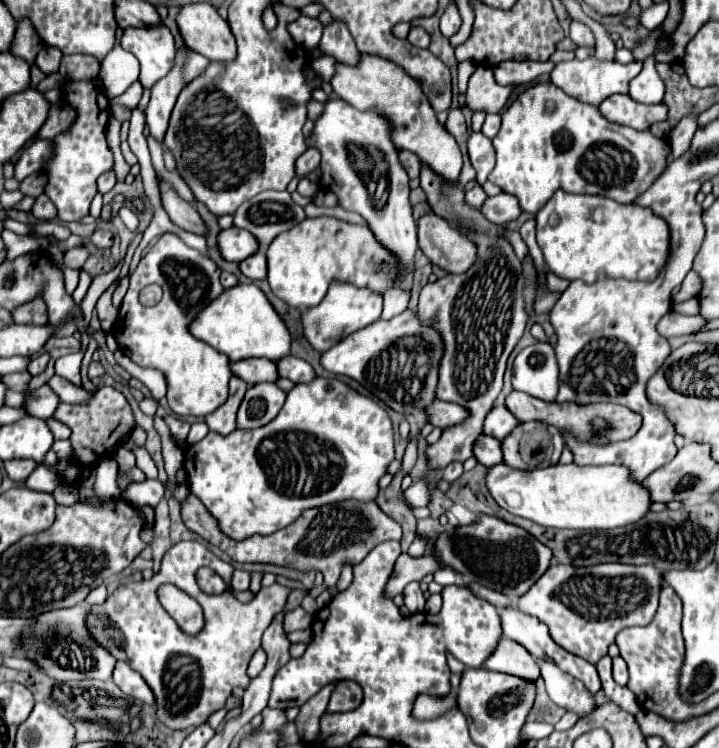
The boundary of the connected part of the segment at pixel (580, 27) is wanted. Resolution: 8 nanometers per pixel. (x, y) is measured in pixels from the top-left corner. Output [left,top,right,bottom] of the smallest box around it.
[569,21,595,47]

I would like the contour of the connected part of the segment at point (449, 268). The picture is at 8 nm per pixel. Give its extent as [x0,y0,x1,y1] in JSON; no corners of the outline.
[417,213,475,273]

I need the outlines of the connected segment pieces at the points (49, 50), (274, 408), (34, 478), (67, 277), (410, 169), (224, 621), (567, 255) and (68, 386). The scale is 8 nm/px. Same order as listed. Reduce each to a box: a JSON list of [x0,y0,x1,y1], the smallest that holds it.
[[35,47,61,75],[237,383,285,429],[25,465,59,493],[63,267,79,293],[399,151,421,179],[89,541,290,731],[535,189,669,283],[47,375,91,403]]

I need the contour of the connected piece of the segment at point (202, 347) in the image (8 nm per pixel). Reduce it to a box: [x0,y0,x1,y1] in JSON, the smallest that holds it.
[111,235,231,417]

